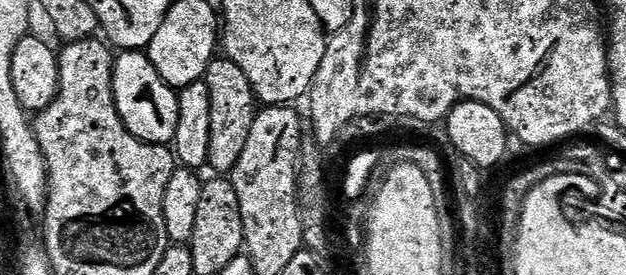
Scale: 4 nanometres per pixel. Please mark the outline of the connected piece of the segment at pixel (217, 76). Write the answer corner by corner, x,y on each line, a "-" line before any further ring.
226,57
214,58
206,68
205,82
209,89
211,101
212,129
209,131
209,157
208,166
213,167
216,174
227,175
233,170
244,146
250,136
250,128
244,126
251,121
248,111
255,96
247,81
246,74

